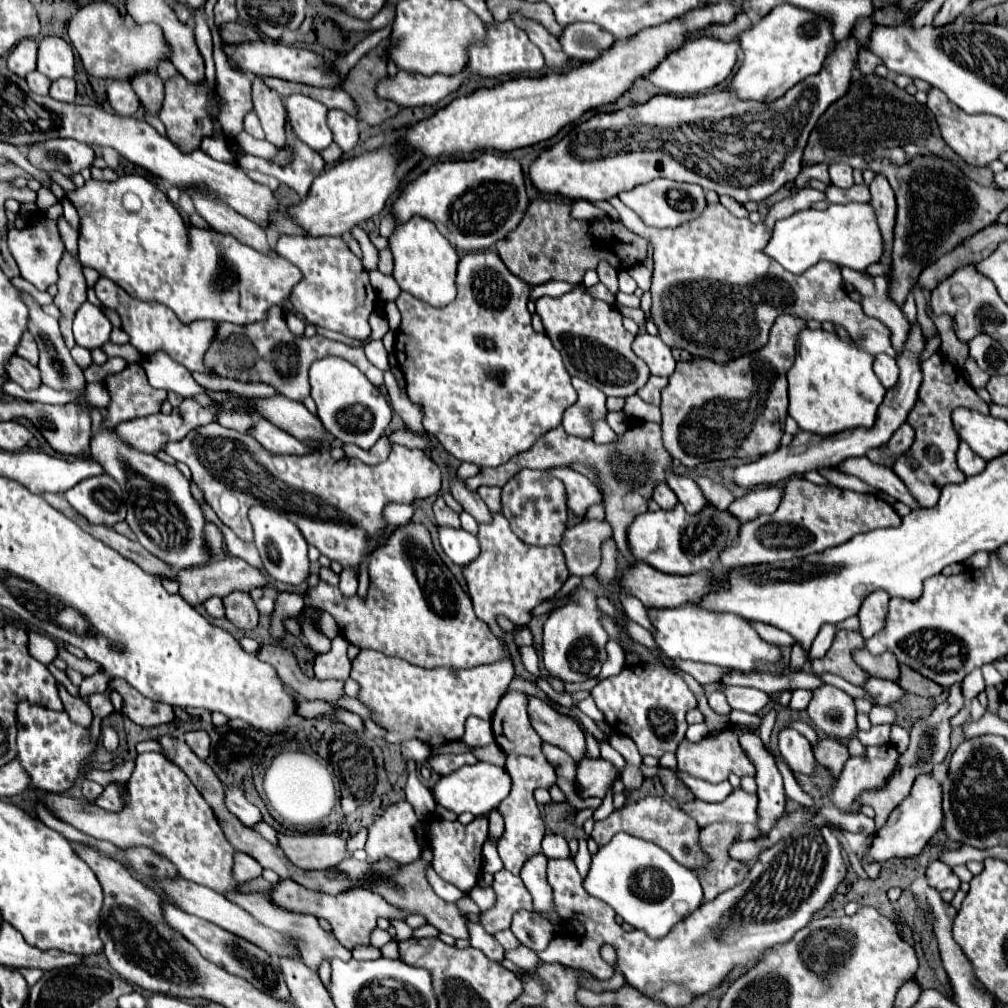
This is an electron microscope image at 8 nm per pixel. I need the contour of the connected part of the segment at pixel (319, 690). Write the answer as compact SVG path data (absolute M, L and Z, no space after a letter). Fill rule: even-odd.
M261 645L255 653L257 659L269 663L281 683L291 691L299 693L303 699L323 699L337 701L343 697L343 681L317 681L303 675L295 655L281 645Z

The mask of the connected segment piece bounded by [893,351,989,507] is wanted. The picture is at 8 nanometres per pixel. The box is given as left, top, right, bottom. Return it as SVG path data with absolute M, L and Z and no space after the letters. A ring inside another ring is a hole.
M941 351L933 353L927 361L923 361L921 369L923 383L919 389L919 399L907 417L907 423L915 429L915 441L911 449L901 455L899 461L893 465L893 473L907 485L909 493L917 503L921 503L921 507L933 507L945 483L961 483L965 479L955 461L959 439L953 431L951 411L955 407L967 407L987 415L989 405L975 393L975 389L965 381L963 373L955 365L951 365ZM911 459L917 461L917 467L911 467Z

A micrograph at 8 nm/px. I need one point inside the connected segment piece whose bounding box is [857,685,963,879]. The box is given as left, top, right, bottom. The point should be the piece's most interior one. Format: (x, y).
(929, 745)

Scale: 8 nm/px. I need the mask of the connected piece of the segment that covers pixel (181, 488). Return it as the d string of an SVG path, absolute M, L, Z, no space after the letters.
M91 407L93 419L93 439L91 439L91 455L97 455L101 463L105 463L105 471L119 483L125 495L127 505L127 525L137 535L137 541L163 563L175 569L191 569L203 567L213 561L207 551L205 541L205 515L201 505L193 499L189 491L189 481L175 465L167 465L155 455L145 455L141 451L133 451L133 447L125 447L125 443L117 443L113 439L113 429L103 429L103 413L97 407Z

